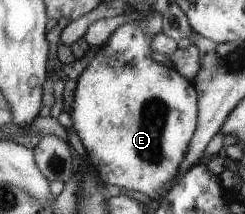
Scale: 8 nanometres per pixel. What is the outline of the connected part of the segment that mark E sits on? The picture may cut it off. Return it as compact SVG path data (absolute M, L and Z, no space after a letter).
M143 16L139 21L123 23L115 29L113 34L109 37L109 40L104 46L101 46L96 57L94 57L90 63L86 66L84 71L80 74L76 80L77 86L74 91L74 95L68 101L72 101L71 111L68 112L72 119L73 129L76 130L78 137L80 137L87 155L91 159L91 163L100 178L104 183L110 183L110 185L118 185L123 189L132 189L134 191L140 191L144 195L148 195L150 198L154 198L161 188L170 182L178 173L181 163L185 159L185 155L190 151L190 145L192 143L193 135L197 131L198 127L198 108L200 96L196 95L197 90L192 87L190 81L186 81L185 76L181 74L176 68L171 68L160 64L160 62L152 61L152 51L150 49L150 39L153 36L146 35L142 29L140 29L140 21L145 19Z

